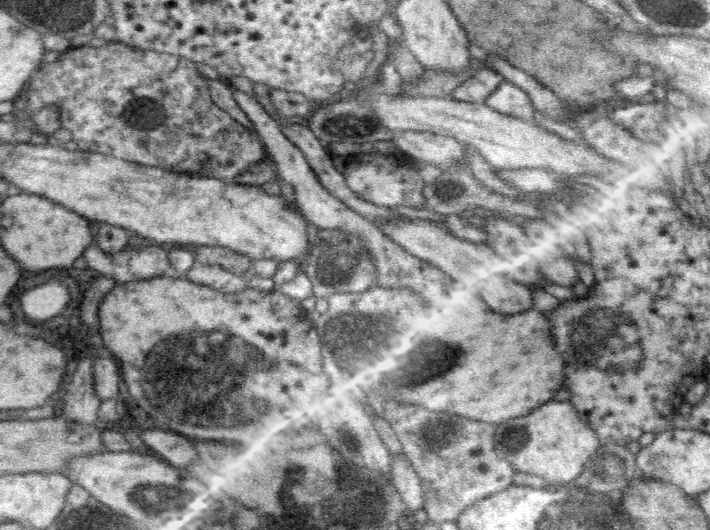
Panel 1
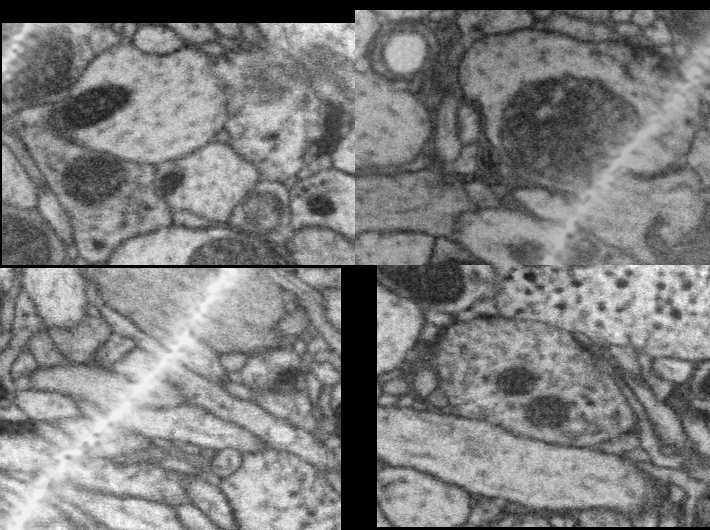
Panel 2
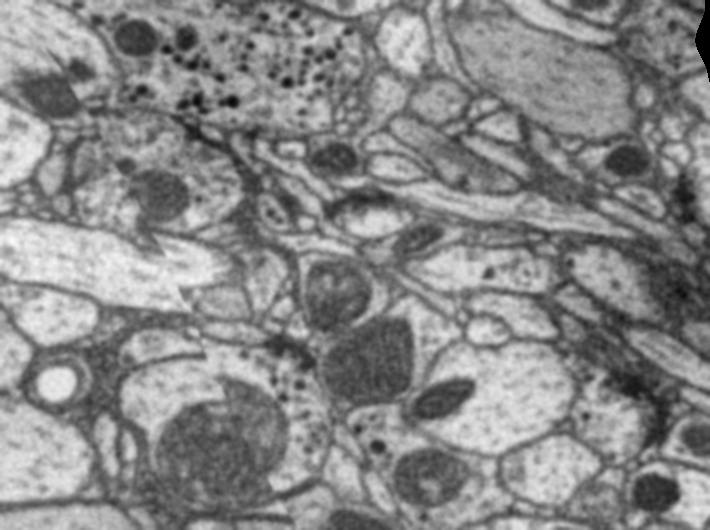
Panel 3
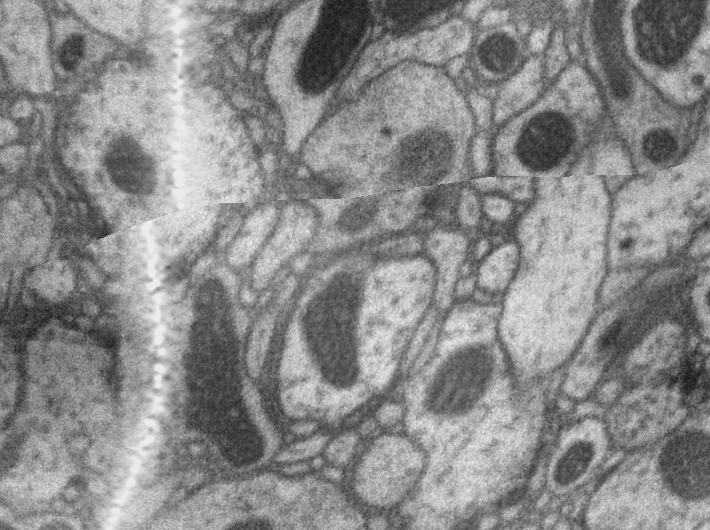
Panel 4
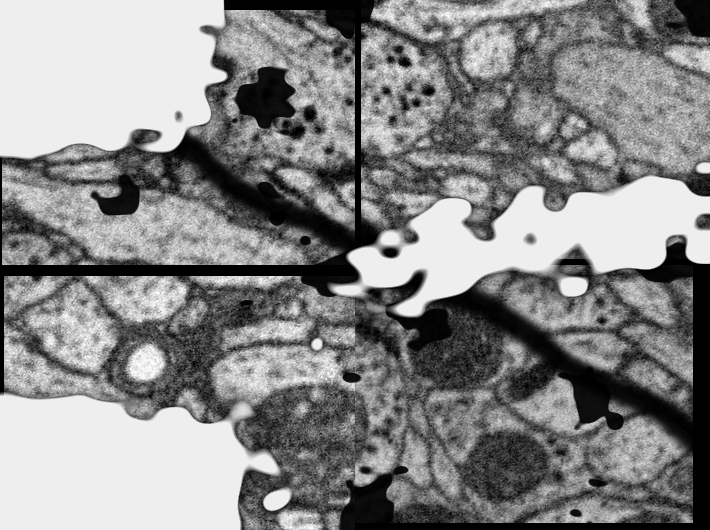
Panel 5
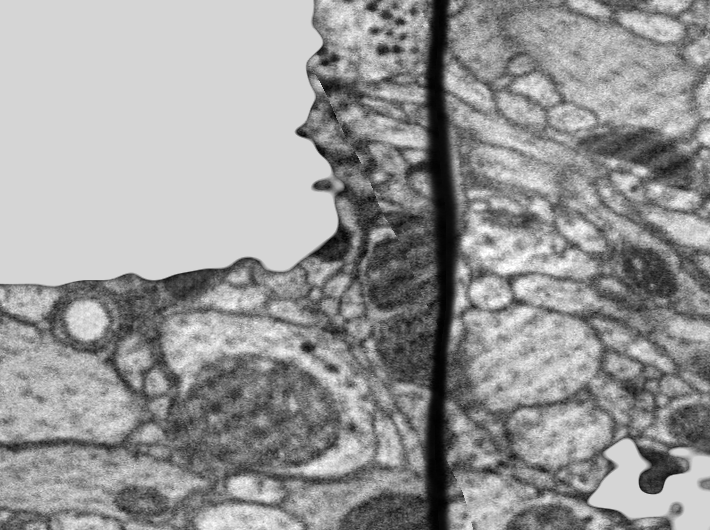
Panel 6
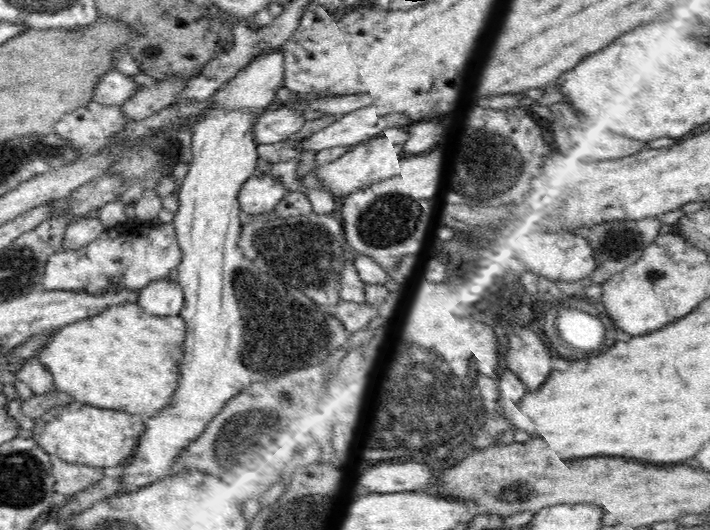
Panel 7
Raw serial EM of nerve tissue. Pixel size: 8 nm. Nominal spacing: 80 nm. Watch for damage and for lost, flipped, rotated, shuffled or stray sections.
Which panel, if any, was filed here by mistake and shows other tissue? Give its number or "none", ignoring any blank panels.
4

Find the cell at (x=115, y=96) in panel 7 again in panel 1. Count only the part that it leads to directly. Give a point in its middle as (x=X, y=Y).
(x=508, y=99)

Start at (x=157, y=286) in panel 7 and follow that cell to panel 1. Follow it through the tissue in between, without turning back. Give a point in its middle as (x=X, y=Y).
(x=503, y=296)

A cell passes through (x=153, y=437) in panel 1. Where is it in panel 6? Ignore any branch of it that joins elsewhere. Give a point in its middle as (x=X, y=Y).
(x=263, y=489)

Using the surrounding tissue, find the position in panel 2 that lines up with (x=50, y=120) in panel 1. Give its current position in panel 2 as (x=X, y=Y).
(x=422, y=391)

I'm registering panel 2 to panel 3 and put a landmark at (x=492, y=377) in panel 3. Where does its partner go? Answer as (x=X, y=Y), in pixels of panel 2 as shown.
(x=161, y=82)

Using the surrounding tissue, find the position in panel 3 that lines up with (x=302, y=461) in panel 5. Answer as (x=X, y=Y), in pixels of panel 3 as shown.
(x=222, y=476)

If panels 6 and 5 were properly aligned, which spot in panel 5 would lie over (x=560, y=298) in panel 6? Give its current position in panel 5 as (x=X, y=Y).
(x=614, y=357)

